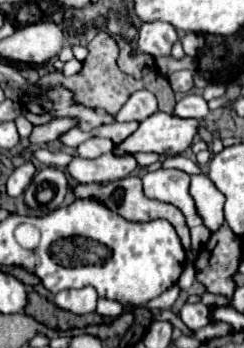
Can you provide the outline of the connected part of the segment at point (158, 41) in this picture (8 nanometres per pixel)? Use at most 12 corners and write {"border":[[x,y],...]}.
{"border":[[143,23],[137,51],[169,55],[177,41],[169,23]]}

